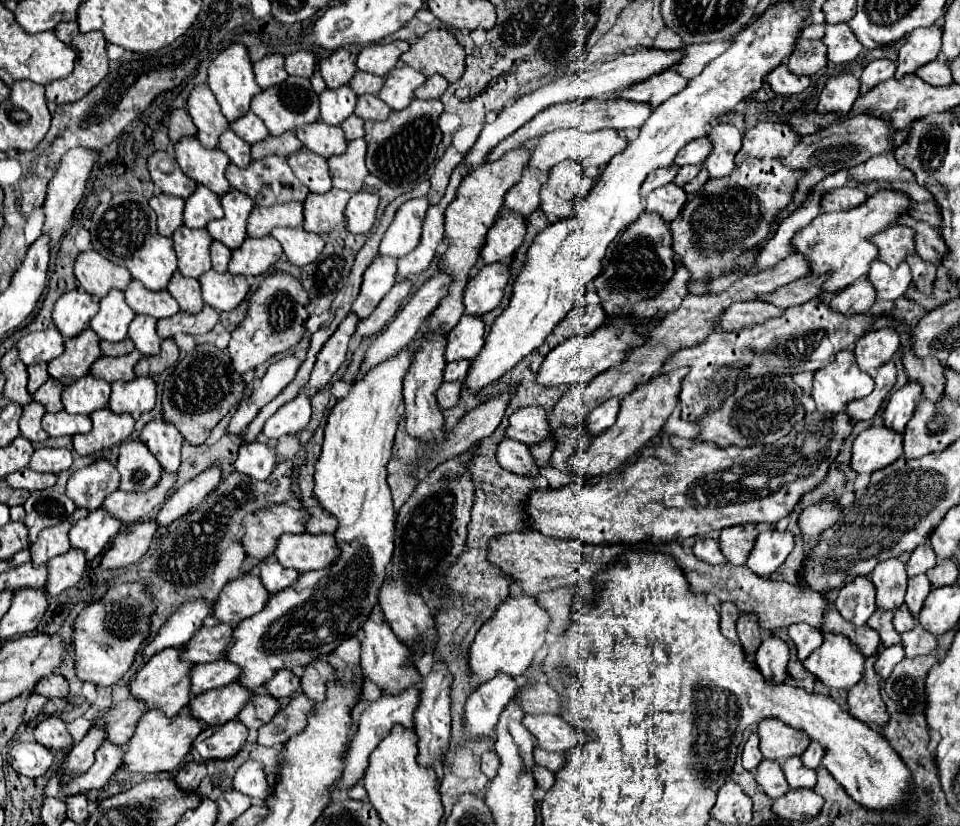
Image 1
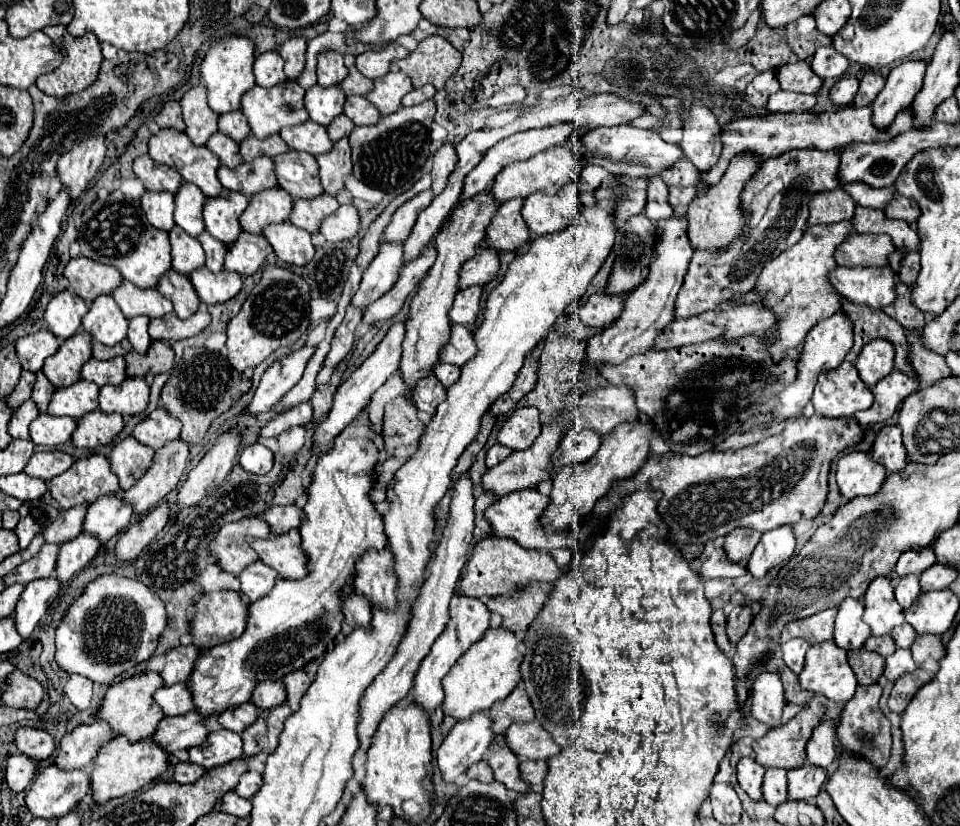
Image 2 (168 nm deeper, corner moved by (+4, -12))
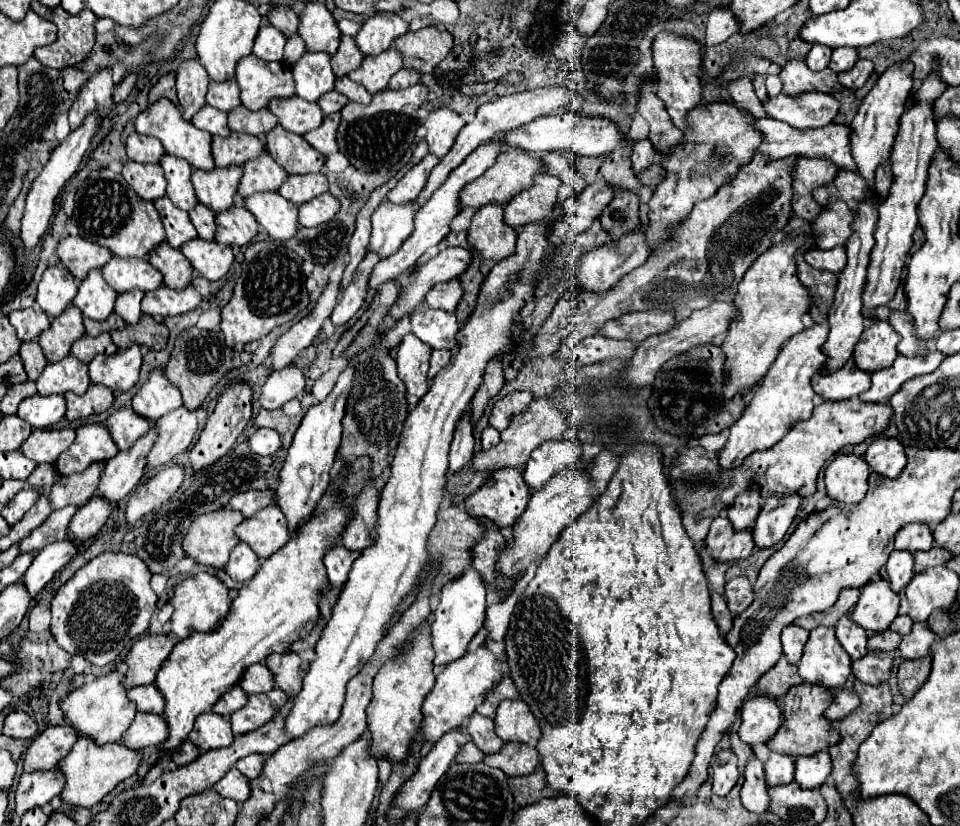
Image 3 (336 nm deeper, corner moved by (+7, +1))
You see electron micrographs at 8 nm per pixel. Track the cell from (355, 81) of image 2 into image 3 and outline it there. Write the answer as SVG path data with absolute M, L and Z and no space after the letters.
M342 36L336 54L330 56L332 70L334 70L334 74L336 74L338 78L340 78L340 76L346 76L348 72L356 70L356 68L362 64L362 58L364 58L364 54L358 50L354 38L352 38L352 36Z

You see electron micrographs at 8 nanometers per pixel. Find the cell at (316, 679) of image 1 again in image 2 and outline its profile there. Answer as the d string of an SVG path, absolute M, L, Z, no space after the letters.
M299 669L299 671L289 673L287 677L283 677L283 683L285 683L285 687L287 687L287 705L289 705L293 711L297 711L297 709L299 709L299 703L301 703L301 697L307 693L307 687L309 687L313 681L309 679L309 675L307 675L303 669Z

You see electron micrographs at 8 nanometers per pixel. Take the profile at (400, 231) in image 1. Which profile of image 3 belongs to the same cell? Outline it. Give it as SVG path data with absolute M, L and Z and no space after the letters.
M426 154L424 160L420 160L416 166L412 166L406 176L402 180L398 180L398 184L388 192L388 200L392 202L408 202L408 200L414 200L418 198L418 194L422 192L428 176L430 176L430 170L438 164L440 160L434 156L434 154Z

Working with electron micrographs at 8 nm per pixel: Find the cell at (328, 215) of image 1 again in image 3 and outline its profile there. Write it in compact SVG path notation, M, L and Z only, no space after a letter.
M300 174L300 176L288 176L284 184L280 186L280 194L294 202L296 206L328 192L328 180L324 174Z

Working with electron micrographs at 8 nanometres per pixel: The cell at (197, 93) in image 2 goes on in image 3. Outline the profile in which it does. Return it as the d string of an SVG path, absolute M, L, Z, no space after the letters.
M184 60L176 70L176 92L182 106L182 116L192 120L192 116L206 102L208 72L198 60Z

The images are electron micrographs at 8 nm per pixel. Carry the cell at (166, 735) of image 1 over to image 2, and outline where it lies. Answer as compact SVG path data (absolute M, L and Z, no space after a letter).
M115 737L111 743L103 745L95 759L95 767L91 771L91 787L93 787L93 799L97 803L107 803L113 797L123 797L129 793L139 791L141 787L149 785L153 779L161 777L169 767L169 753L155 745L153 737L147 737L143 741L127 741L127 737Z

